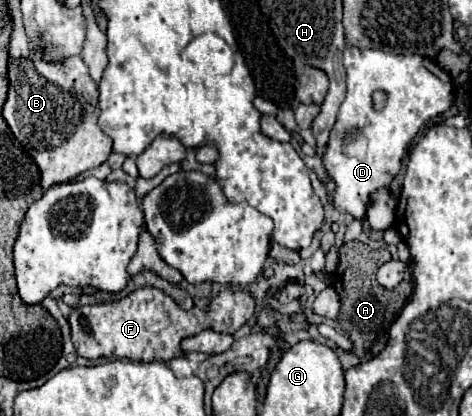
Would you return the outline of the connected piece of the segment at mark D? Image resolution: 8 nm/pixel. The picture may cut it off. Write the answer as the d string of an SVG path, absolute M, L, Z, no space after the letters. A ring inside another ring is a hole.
M346 48L342 62L348 74L348 92L340 106L338 120L330 130L322 160L326 176L336 184L332 192L334 208L362 218L370 196L380 188L388 188L392 178L400 172L402 156L424 122L452 106L452 80L434 60L418 54L400 56L382 50ZM378 88L388 94L388 104L380 112L372 108L372 92Z

